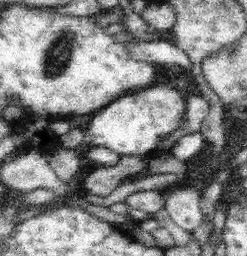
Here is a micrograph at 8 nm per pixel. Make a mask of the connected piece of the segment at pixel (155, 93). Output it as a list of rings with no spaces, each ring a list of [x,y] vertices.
[[[151,84],[141,91],[122,95],[122,98],[115,99],[109,106],[88,116],[83,138],[91,147],[107,148],[120,155],[149,154],[169,135],[177,136],[175,128],[183,120],[183,110],[186,110],[185,100],[175,88],[165,84]]]

